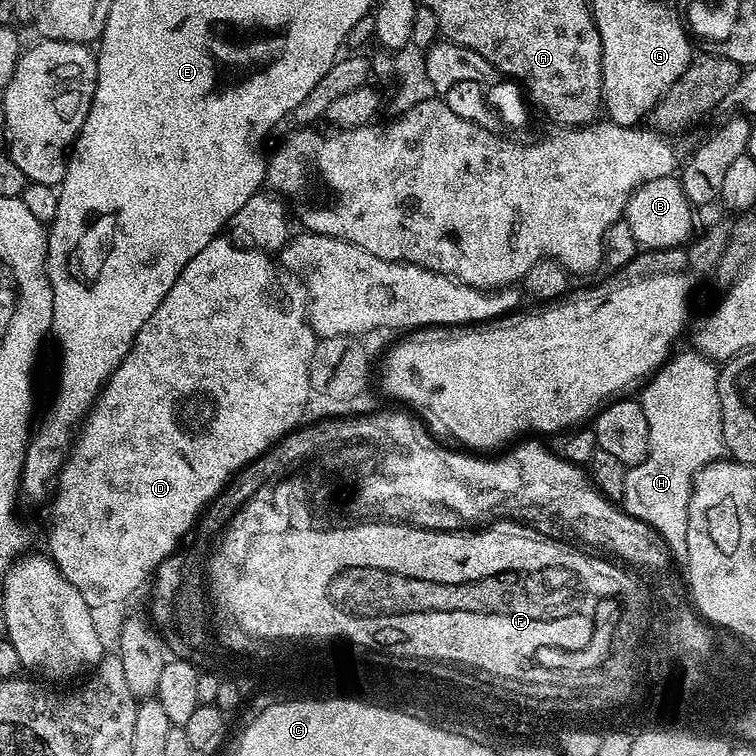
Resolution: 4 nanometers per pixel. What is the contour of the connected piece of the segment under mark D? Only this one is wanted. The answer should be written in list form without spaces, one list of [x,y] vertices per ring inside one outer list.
[[[228,238],[212,240],[206,250],[200,251],[197,256],[190,258],[190,262],[186,262],[174,286],[170,286],[170,294],[162,298],[158,310],[154,310],[146,326],[138,330],[126,358],[122,358],[119,366],[112,371],[75,433],[50,496],[52,509],[48,512],[46,552],[66,582],[70,582],[70,586],[74,586],[74,590],[86,598],[93,610],[112,608],[115,604],[130,599],[143,584],[145,587],[158,565],[180,547],[185,537],[193,531],[192,523],[201,519],[204,509],[224,489],[233,475],[252,461],[263,457],[278,436],[290,431],[303,418],[304,411],[308,408],[308,395],[314,392],[310,384],[310,358],[314,358],[318,337],[306,315],[303,295],[300,297],[296,292],[288,292],[281,300],[276,297],[276,272],[278,273],[277,265],[269,253],[253,248],[239,248]]]

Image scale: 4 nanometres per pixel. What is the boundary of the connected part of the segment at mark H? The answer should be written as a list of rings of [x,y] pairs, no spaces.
[[[695,350],[678,352],[643,385],[645,386],[644,396],[639,397],[639,402],[644,408],[646,422],[650,426],[650,450],[642,463],[628,469],[622,508],[624,507],[623,511],[634,517],[637,522],[649,524],[661,540],[666,542],[669,553],[673,557],[684,558],[688,555],[686,522],[692,497],[692,481],[707,464],[721,459],[726,449],[722,434],[720,399],[718,398],[717,365],[707,356],[702,356]]]

